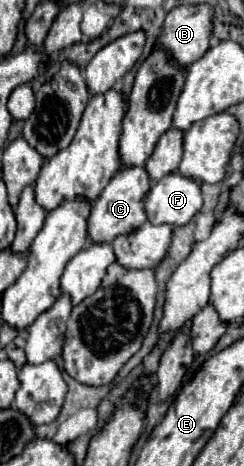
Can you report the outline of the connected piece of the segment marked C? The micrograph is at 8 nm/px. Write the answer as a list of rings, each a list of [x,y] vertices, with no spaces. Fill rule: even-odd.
[[[130,167],[120,169],[106,189],[100,193],[98,201],[92,205],[92,213],[88,217],[88,241],[90,243],[110,243],[118,235],[126,235],[134,231],[146,221],[144,213],[144,197],[150,189],[150,179],[144,167]]]

